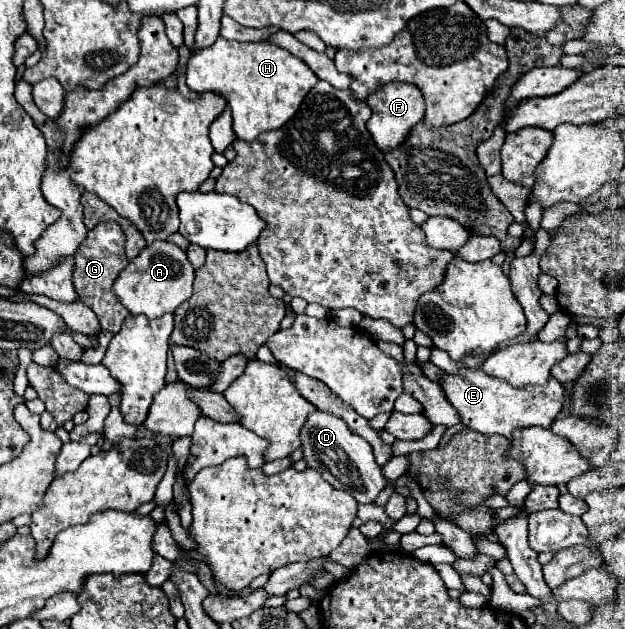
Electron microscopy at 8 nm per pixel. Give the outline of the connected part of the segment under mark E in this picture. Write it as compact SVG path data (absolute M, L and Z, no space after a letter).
M462 368L456 374L444 372L440 386L446 394L446 400L460 414L460 420L464 426L486 436L502 434L508 440L512 438L512 430L516 428L528 428L528 426L550 428L556 414L562 410L562 402L564 402L564 388L554 378L550 378L548 384L538 386L538 392L536 392L532 386L524 386L524 388L508 386L506 380L488 376L480 368L478 370Z

